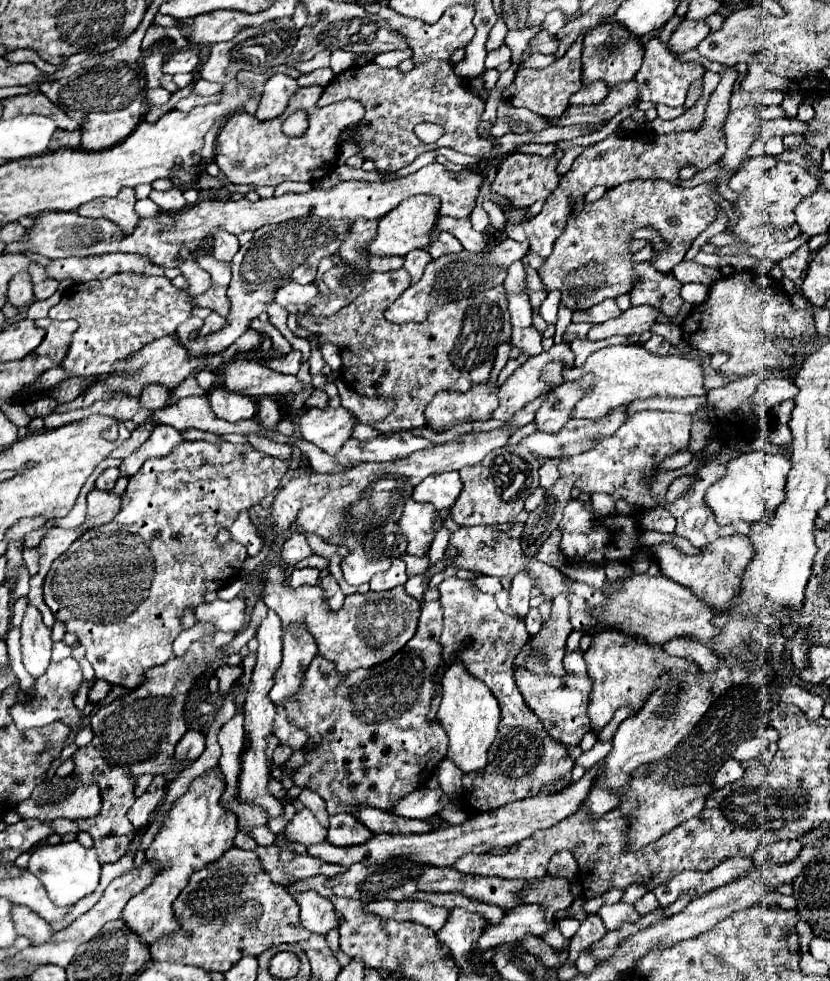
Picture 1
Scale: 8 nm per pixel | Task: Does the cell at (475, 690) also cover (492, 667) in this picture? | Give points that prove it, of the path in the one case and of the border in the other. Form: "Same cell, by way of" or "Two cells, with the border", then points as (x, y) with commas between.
Two cells, with the border (462, 662), (472, 677), (479, 679), (488, 686), (488, 689), (492, 691), (494, 697), (498, 700), (499, 705)

